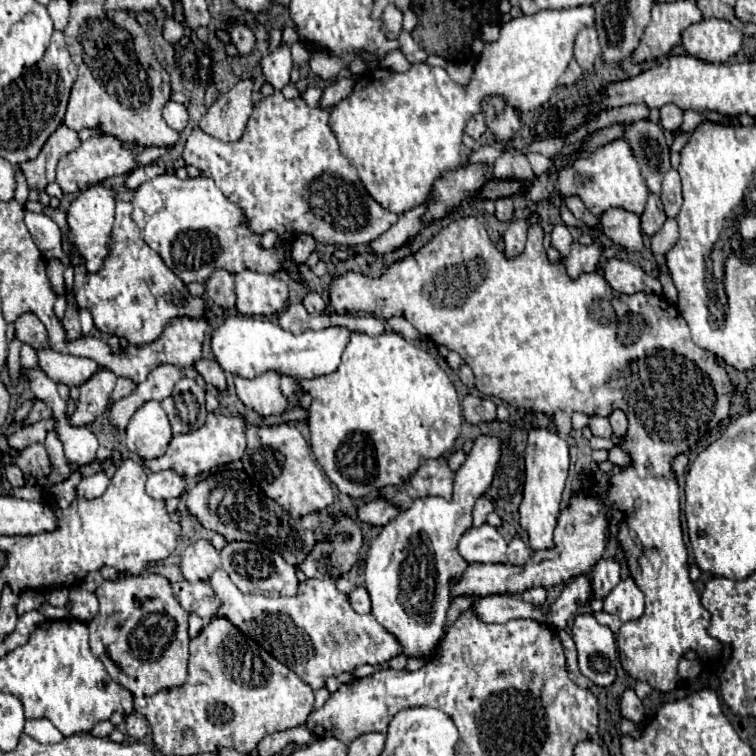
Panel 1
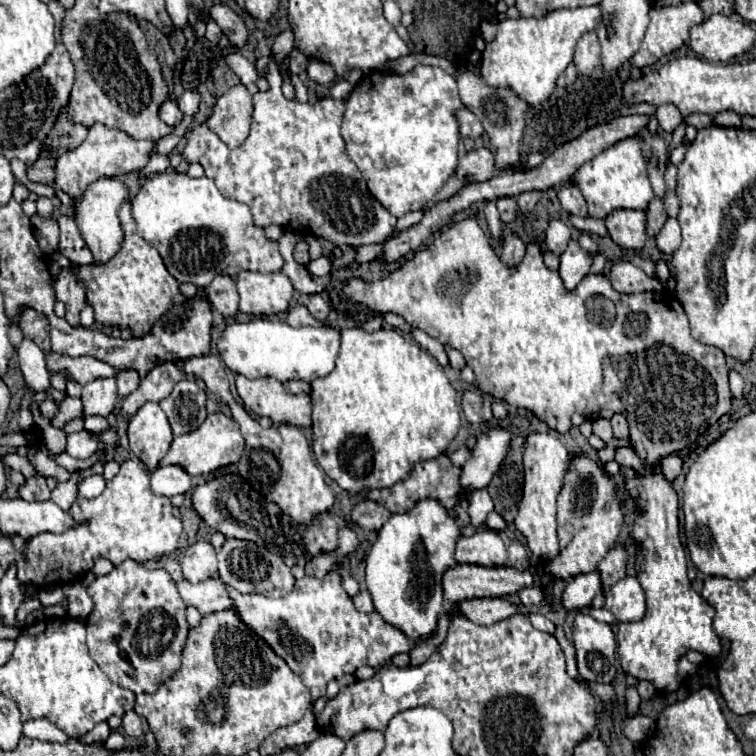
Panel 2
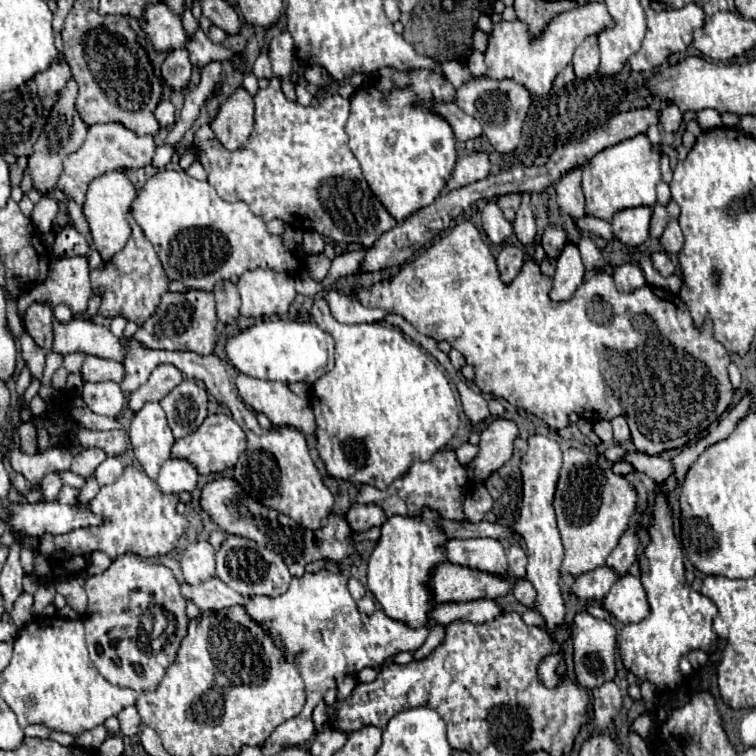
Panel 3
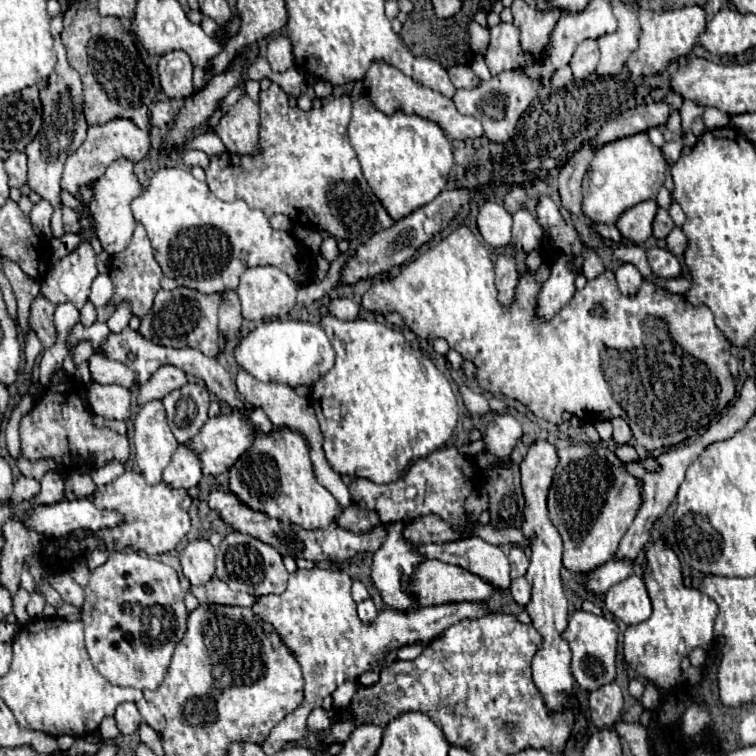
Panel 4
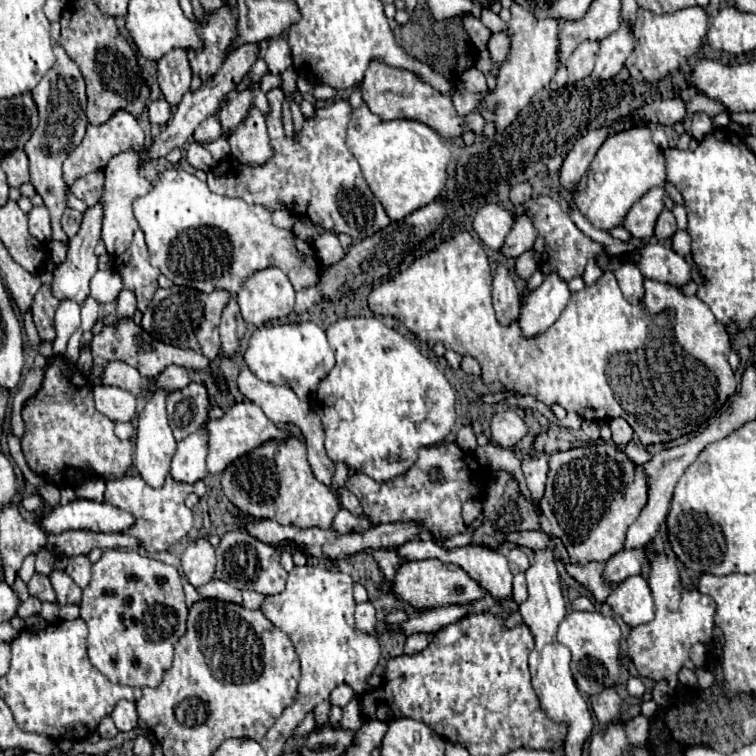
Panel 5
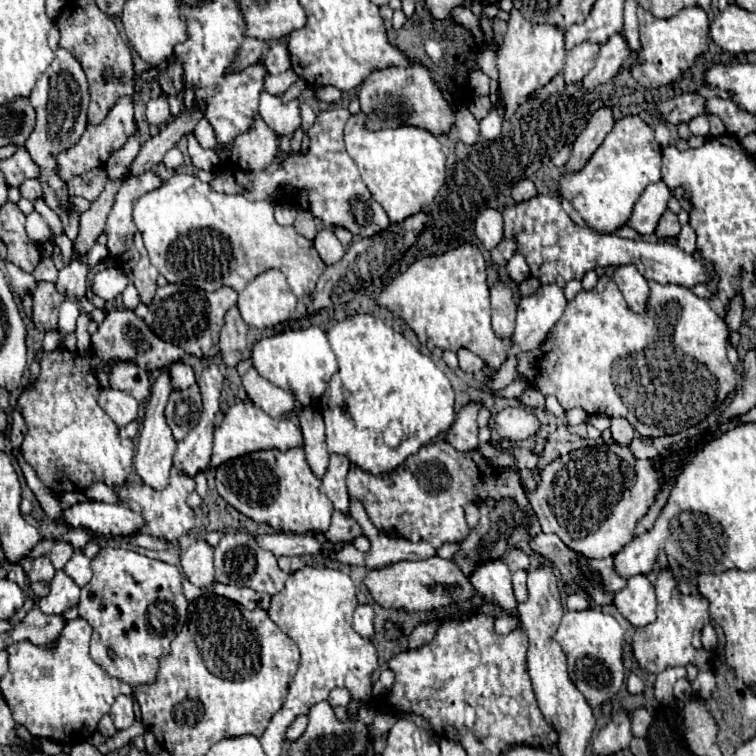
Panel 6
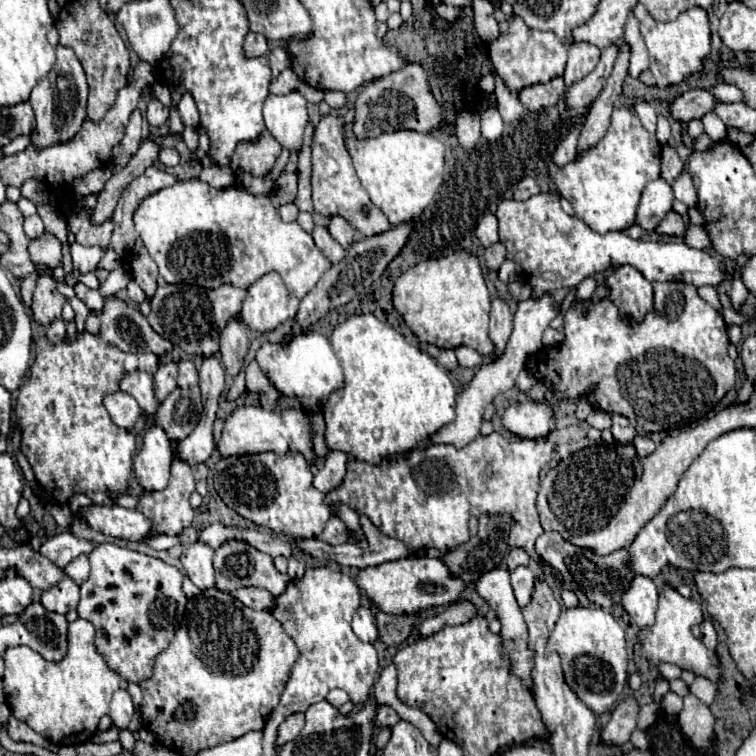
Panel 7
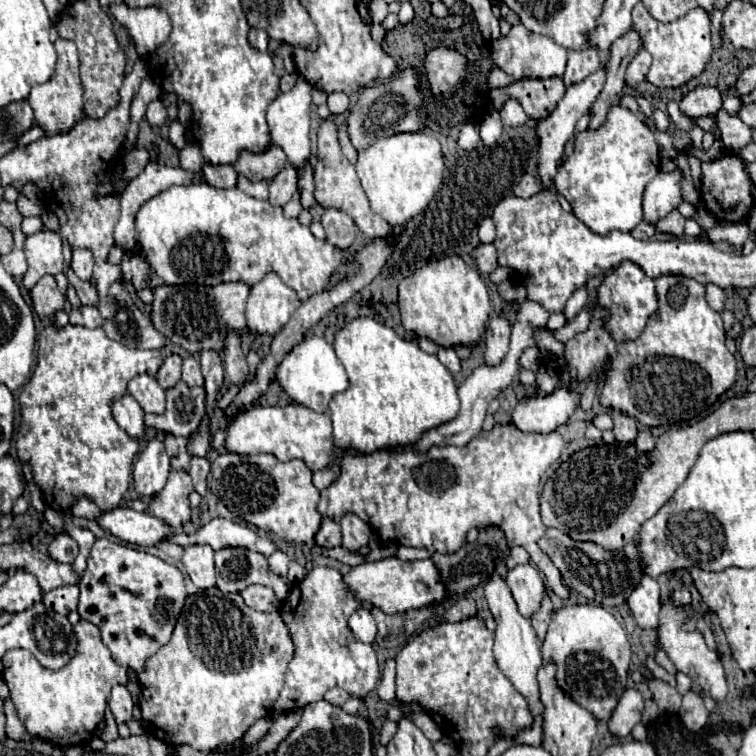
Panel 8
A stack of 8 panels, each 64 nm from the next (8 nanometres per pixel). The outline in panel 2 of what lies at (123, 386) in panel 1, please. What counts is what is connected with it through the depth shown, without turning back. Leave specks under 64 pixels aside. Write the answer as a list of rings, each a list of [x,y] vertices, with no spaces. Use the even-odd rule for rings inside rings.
[[[124,370],[124,372],[116,378],[120,396],[128,396],[130,392],[134,392],[134,390],[138,388],[140,380],[142,380],[142,378],[140,378],[140,374],[138,374],[136,370]]]

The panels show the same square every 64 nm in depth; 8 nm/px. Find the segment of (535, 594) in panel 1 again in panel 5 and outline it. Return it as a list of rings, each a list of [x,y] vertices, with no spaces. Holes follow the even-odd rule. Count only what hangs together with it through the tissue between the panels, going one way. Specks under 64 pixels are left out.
[[[516,574],[514,576],[514,594],[512,594],[512,598],[514,598],[516,604],[520,604],[520,602],[526,600],[526,596],[528,596],[528,592],[526,592],[526,578],[524,578],[524,574]]]

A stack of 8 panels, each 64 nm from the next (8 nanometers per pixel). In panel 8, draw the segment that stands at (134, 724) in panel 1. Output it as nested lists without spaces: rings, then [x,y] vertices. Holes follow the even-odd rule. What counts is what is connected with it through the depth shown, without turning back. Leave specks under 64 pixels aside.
[[[116,684],[112,688],[112,696],[110,696],[110,708],[112,708],[112,714],[116,718],[116,722],[128,722],[132,718],[132,696],[130,692],[126,690],[126,686],[120,686]]]

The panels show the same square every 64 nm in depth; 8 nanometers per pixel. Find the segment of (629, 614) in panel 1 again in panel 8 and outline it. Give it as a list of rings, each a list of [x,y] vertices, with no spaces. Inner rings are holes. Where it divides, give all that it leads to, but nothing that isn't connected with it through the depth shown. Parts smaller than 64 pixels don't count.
[[[644,576],[640,588],[636,588],[628,596],[628,606],[634,614],[634,620],[644,630],[654,630],[658,626],[658,612],[660,612],[660,586],[654,578]]]

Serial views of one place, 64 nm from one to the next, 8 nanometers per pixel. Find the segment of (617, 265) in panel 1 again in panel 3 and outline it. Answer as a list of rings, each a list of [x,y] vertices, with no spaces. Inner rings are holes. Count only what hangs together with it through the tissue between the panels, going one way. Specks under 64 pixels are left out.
[[[622,264],[614,270],[614,280],[616,280],[616,288],[620,292],[634,292],[636,288],[644,286],[644,274],[640,272],[640,268],[636,264]]]

